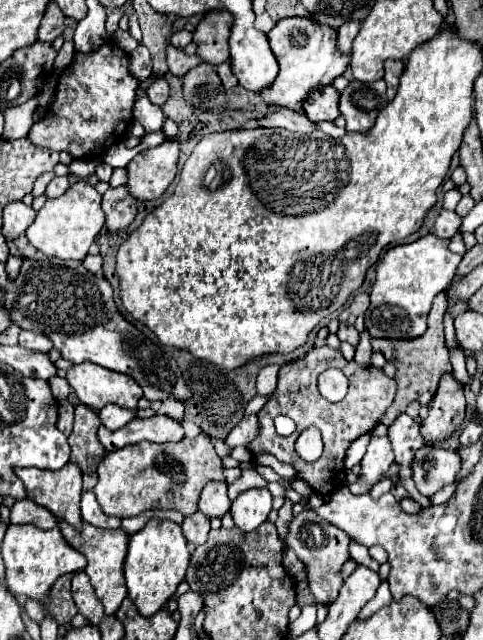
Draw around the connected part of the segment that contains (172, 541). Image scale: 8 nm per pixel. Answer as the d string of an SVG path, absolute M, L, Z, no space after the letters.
M149 520L143 530L131 536L129 554L125 560L125 580L129 598L133 600L141 616L149 618L169 602L169 598L185 578L187 566L189 548L179 524L171 520Z

